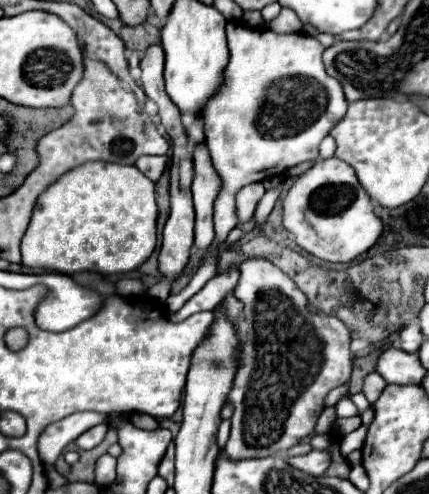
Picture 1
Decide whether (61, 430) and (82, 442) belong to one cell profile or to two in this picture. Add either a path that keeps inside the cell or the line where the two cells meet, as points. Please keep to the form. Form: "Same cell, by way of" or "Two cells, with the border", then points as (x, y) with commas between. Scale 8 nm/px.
Two cells, with the border (75, 442), (88, 429), (102, 423), (108, 424)

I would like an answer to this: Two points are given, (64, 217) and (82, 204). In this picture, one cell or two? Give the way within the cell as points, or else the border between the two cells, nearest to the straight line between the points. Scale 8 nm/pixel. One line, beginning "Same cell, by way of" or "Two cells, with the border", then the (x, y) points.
Same cell, by way of (74, 211)

